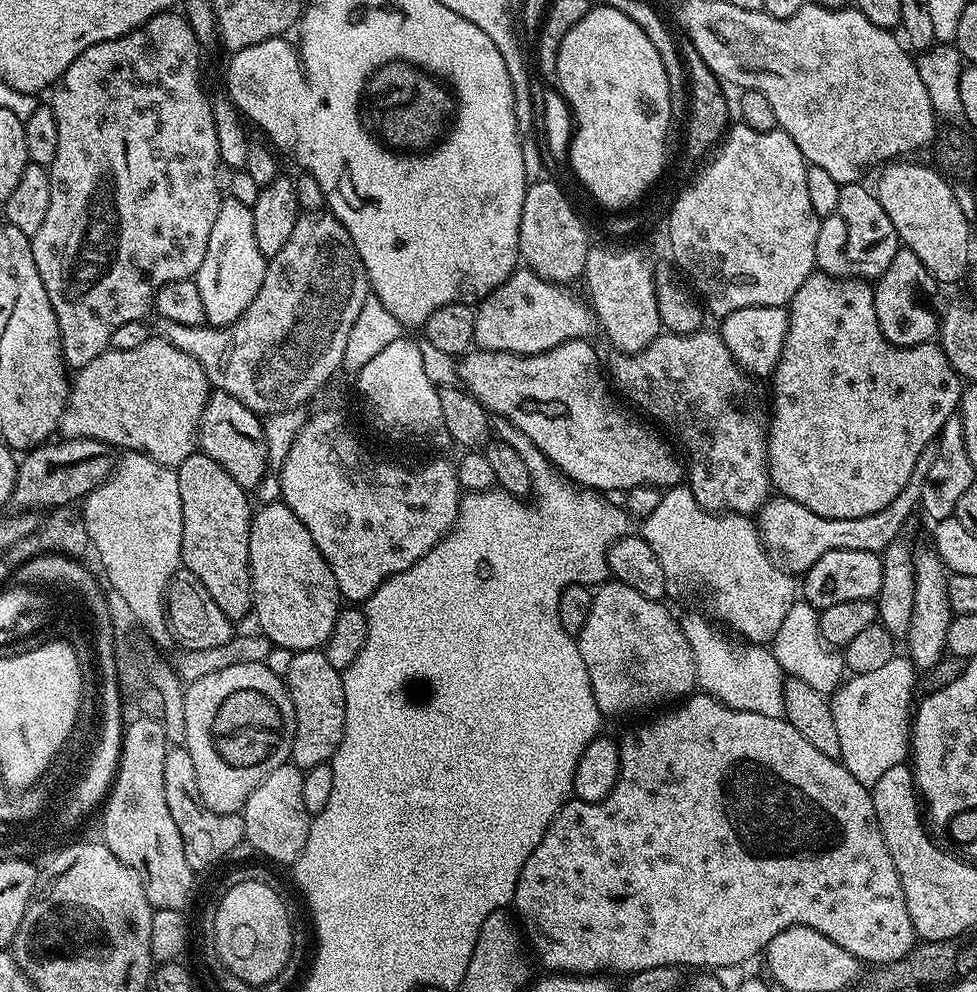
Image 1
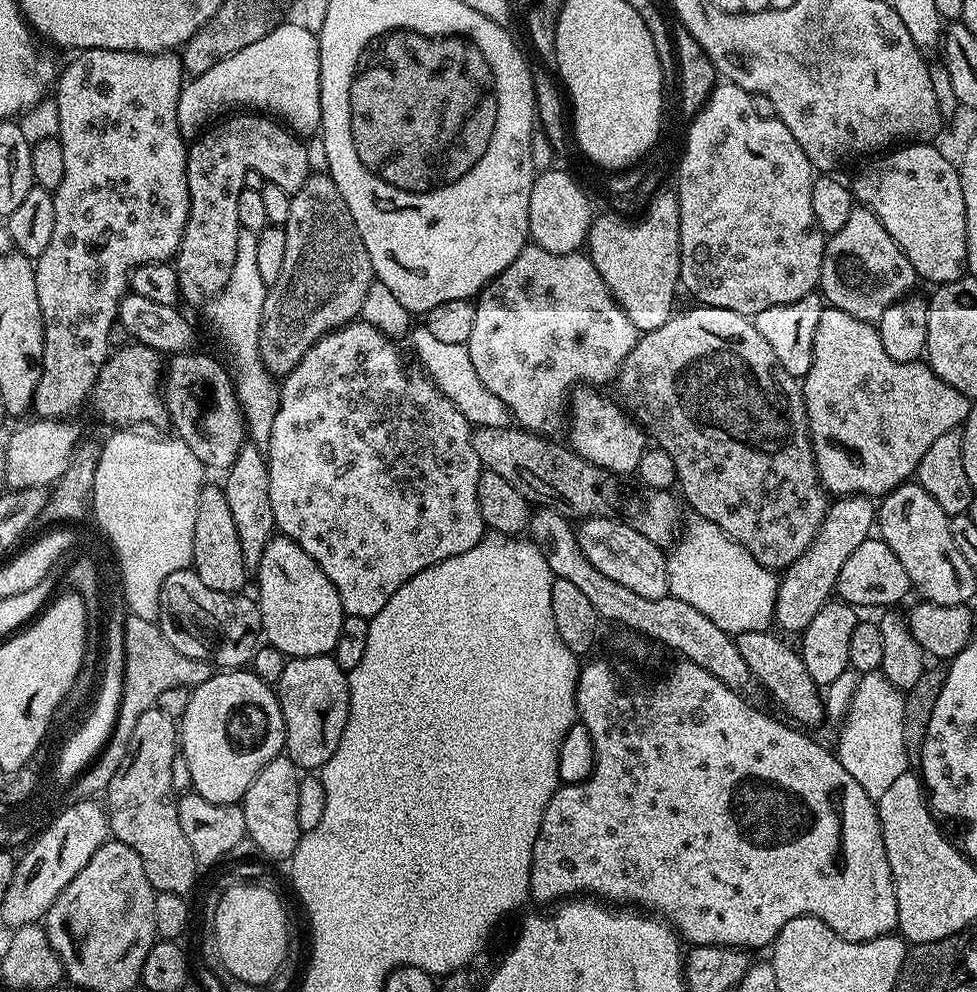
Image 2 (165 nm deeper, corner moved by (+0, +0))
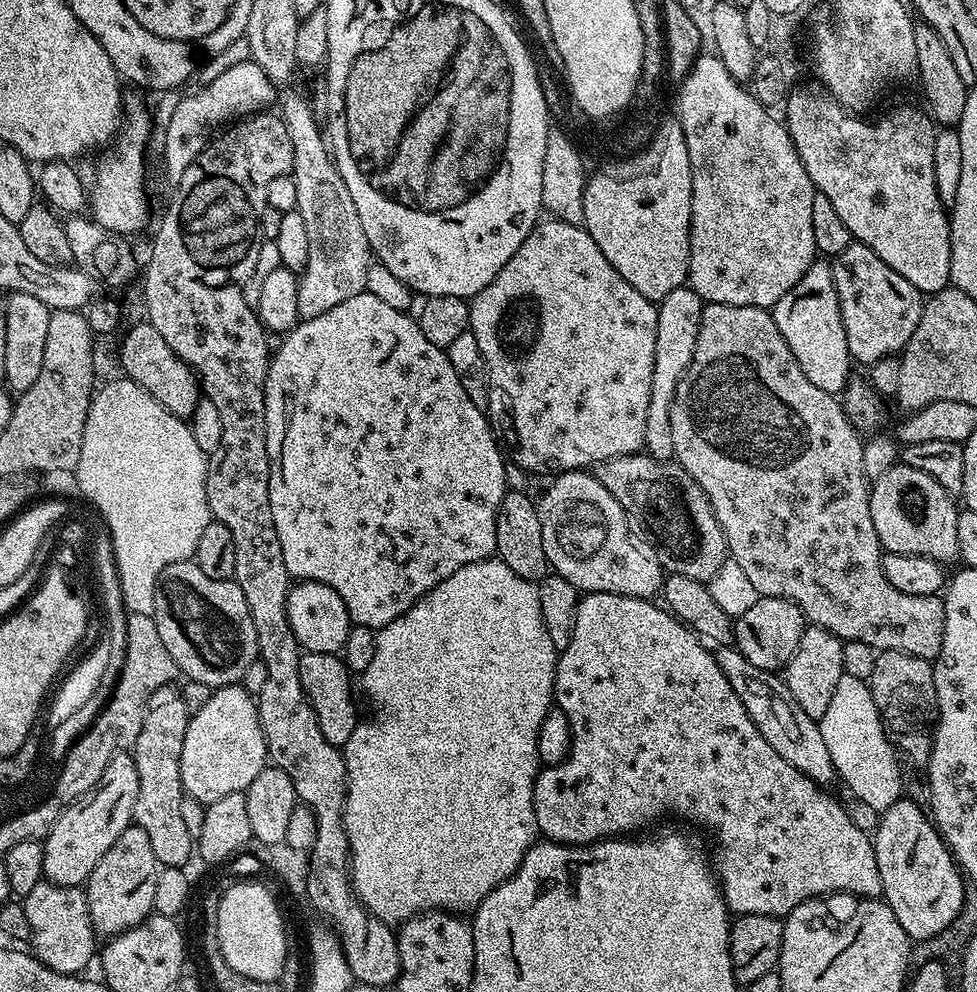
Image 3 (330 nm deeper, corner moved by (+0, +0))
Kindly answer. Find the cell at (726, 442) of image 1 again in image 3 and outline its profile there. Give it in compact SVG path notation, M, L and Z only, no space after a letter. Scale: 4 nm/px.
M705 303L704 312L700 316L698 346L694 350L694 358L686 374L678 382L674 402L668 409L670 431L674 434L675 463L681 464L686 474L690 474L690 478L694 478L698 486L702 486L724 531L728 555L735 564L742 566L746 578L750 578L750 583L754 585L757 597L773 596L794 602L803 610L805 621L809 625L830 630L840 640L853 640L880 652L905 652L929 662L935 661L942 650L942 634L946 626L944 601L939 595L902 594L902 590L890 586L890 582L884 577L884 556L878 530L874 530L874 518L870 518L870 481L862 464L865 441L860 440L861 433L848 419L843 403L833 393L818 390L818 386L814 386L814 382L810 382L810 378L802 374L798 358L794 358L790 346L786 344L786 338L782 338L782 330L778 330L769 309Z

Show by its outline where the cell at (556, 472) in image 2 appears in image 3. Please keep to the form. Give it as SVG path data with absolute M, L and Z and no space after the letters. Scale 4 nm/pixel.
M647 454L615 456L595 465L594 474L629 514L640 512L640 520L649 528L665 573L710 582L729 559L728 543L722 526L698 482L686 474L681 464L656 460Z

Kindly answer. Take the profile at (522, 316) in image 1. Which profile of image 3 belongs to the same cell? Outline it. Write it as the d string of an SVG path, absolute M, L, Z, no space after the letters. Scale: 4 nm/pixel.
M555 218L541 219L536 227L532 229L532 233L526 238L526 242L522 242L522 246L518 246L514 258L510 258L510 262L506 262L506 266L502 266L502 270L498 270L495 278L477 296L471 297L470 300L470 318L468 319L468 323L471 332L474 334L474 338L478 338L478 350L482 350L482 358L484 359L484 366L488 377L486 415L493 429L498 433L499 439L506 445L506 448L506 443L508 443L509 449L507 448L507 451L510 453L510 456L510 451L512 451L513 458L522 467L529 468L532 472L552 472L551 474L559 474L573 470L584 470L589 466L599 464L601 460L612 460L615 456L630 456L639 453L644 448L646 410L650 410L650 378L654 378L654 344L658 338L658 314L656 310L657 305L653 301L647 300L642 294L638 294L638 290L634 290L634 286L630 286L630 282L626 282L626 278L622 278L622 274L618 274L618 270L614 270L614 266L610 266L610 262L606 262L606 254L602 254L602 250L598 250L598 242L594 242L594 238L590 238L590 234L583 226Z

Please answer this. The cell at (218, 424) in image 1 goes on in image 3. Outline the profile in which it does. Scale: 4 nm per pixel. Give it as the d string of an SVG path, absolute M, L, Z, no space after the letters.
M150 323L133 324L127 329L124 341L120 344L120 364L124 367L123 375L145 388L170 414L188 420L200 399L199 379L188 364L182 362L166 346L162 334L154 330Z

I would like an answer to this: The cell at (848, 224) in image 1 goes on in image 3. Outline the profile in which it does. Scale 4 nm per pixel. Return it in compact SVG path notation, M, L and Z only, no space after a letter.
M853 242L834 258L832 264L834 282L840 299L842 322L846 330L848 352L857 365L871 366L887 356L903 352L914 330L918 330L918 318L922 318L925 297L898 270L890 270L874 250L865 244Z

